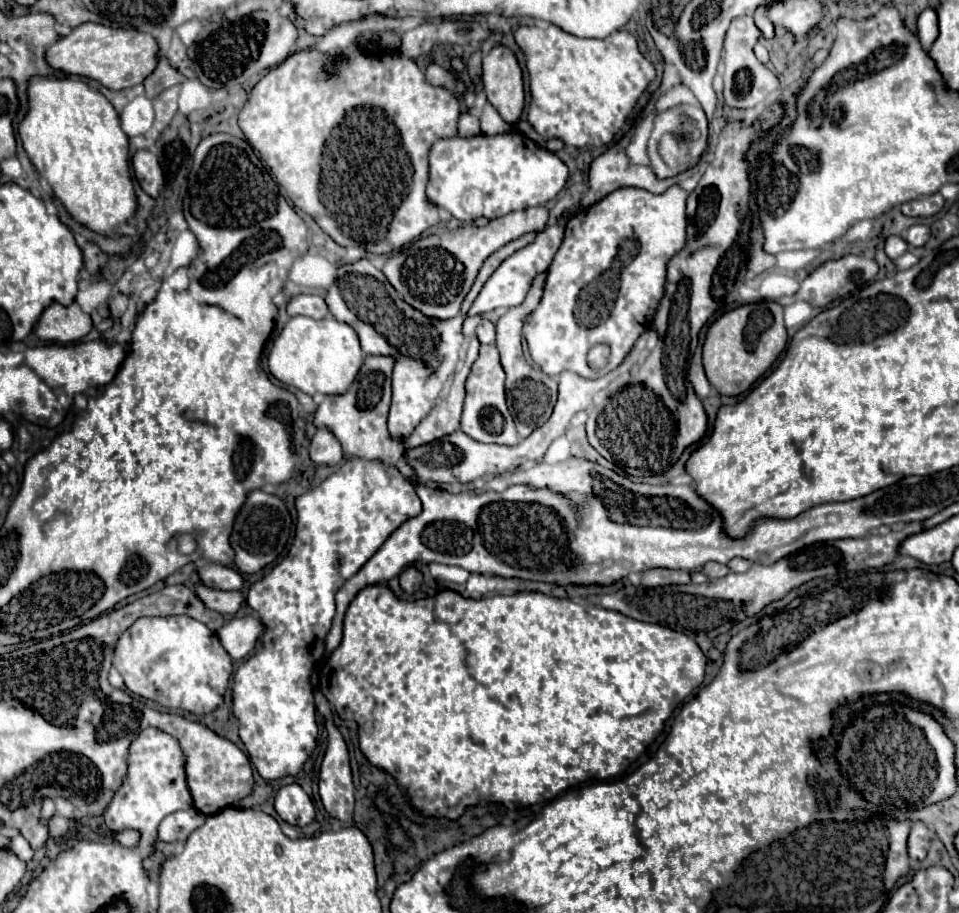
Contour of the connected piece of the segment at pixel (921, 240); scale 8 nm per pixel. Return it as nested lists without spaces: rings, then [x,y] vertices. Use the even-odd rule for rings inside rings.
[[[912,225],[906,233],[906,243],[914,247],[922,247],[930,237],[930,229],[926,225]]]

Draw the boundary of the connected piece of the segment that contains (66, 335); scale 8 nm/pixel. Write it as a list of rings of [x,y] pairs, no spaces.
[[[52,303],[36,321],[34,335],[42,341],[70,343],[82,339],[90,329],[92,319],[78,307],[78,303],[72,303],[68,307]]]

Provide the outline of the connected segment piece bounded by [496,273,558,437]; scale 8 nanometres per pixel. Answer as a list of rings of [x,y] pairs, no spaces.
[[[546,273],[538,275],[538,279],[534,279],[534,287],[530,289],[530,295],[524,299],[524,303],[508,309],[508,313],[502,315],[500,321],[496,323],[496,347],[500,351],[500,363],[506,373],[506,401],[508,401],[508,409],[512,411],[512,417],[514,417],[520,437],[528,437],[536,427],[544,425],[550,419],[552,409],[556,405],[556,393],[558,393],[558,383],[554,379],[550,379],[548,375],[544,375],[542,371],[528,365],[522,355],[522,319],[530,311],[534,311],[534,307],[538,305],[544,279],[546,279]]]

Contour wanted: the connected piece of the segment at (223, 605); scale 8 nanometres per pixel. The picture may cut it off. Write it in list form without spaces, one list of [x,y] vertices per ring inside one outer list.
[[[198,583],[190,585],[190,589],[196,593],[196,597],[208,609],[218,611],[222,615],[234,615],[240,609],[242,601],[244,601],[240,591],[216,591],[216,589],[208,589],[204,585],[198,585]]]

